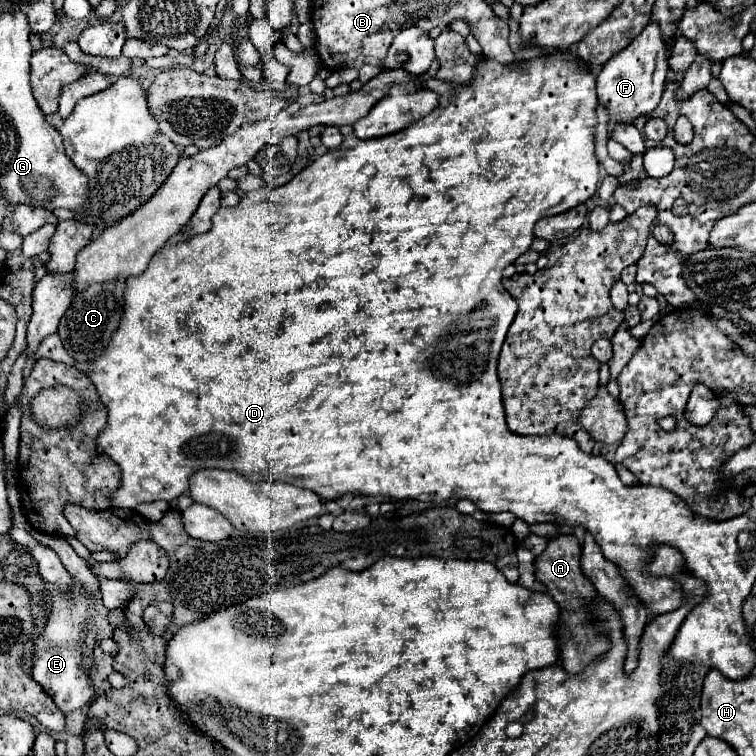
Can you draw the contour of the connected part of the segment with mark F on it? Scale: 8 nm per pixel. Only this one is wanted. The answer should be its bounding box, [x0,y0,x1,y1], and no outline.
[597,21,669,131]

